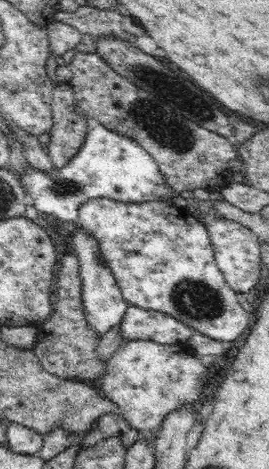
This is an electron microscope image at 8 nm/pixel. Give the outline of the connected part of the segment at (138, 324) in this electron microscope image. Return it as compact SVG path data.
M132 305L120 324L122 341L153 341L161 345L185 344L195 333L169 314L138 309Z

